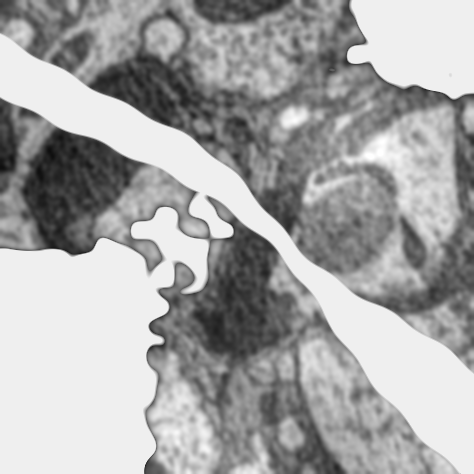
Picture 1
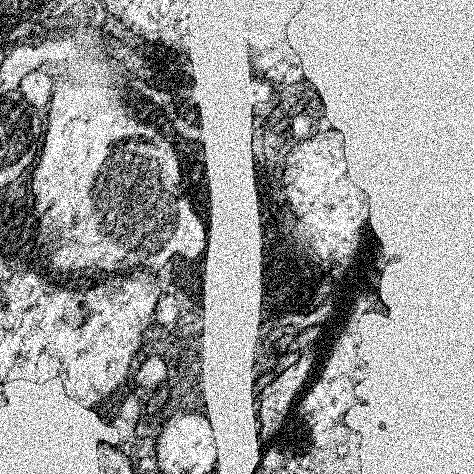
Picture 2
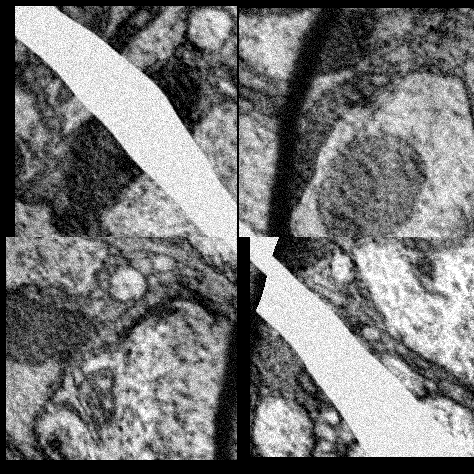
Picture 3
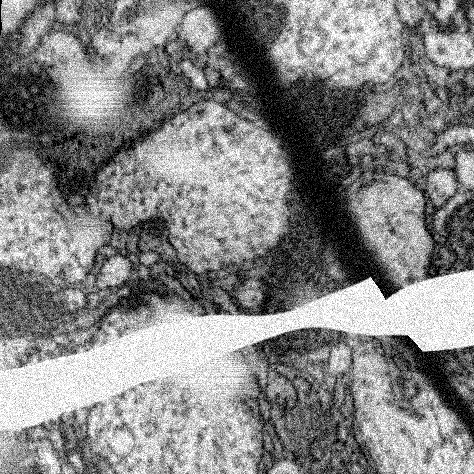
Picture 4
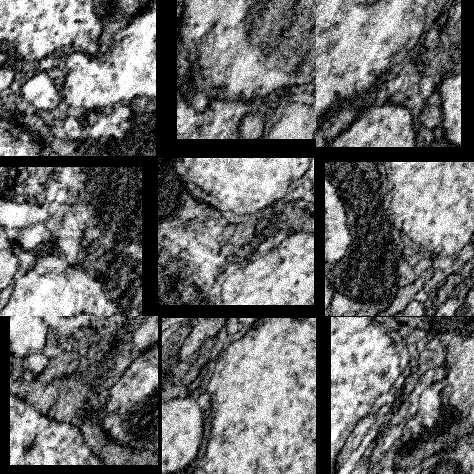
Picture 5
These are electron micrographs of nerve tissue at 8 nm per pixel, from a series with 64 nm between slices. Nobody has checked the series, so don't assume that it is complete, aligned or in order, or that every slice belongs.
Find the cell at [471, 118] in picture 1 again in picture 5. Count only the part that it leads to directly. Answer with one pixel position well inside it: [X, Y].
[5, 266]

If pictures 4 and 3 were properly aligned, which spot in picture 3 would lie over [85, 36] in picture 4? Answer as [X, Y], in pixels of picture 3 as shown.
[45, 88]

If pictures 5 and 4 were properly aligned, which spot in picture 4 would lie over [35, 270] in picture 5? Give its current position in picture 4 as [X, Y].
[406, 192]

